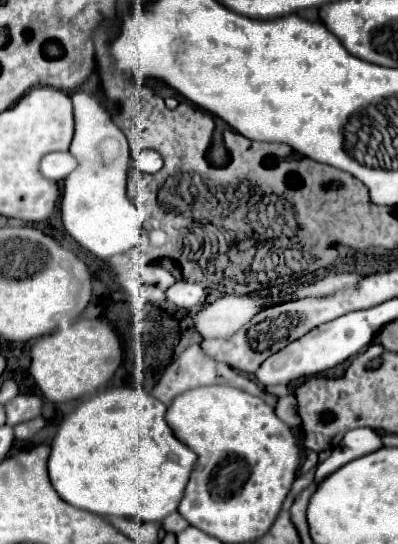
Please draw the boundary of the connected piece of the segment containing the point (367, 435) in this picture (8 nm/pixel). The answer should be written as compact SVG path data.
M352 429L344 435L342 445L338 445L332 455L318 465L316 469L316 483L320 483L324 477L328 477L330 473L334 473L336 469L340 469L342 465L368 455L372 451L378 451L382 447L382 435L376 429Z

